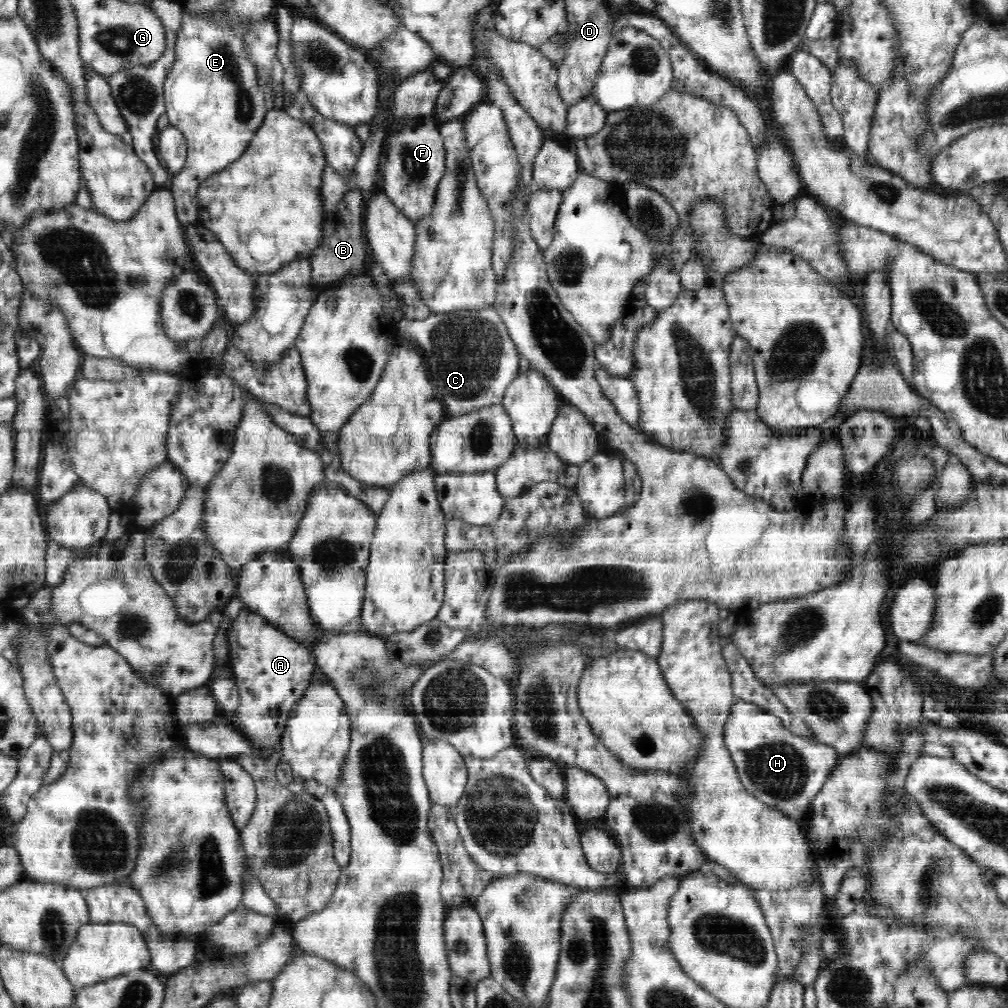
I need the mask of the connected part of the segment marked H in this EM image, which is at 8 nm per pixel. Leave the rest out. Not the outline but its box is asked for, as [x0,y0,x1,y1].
[724,699,840,820]

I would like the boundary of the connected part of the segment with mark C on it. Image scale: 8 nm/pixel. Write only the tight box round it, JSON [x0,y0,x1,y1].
[406,305,520,419]

